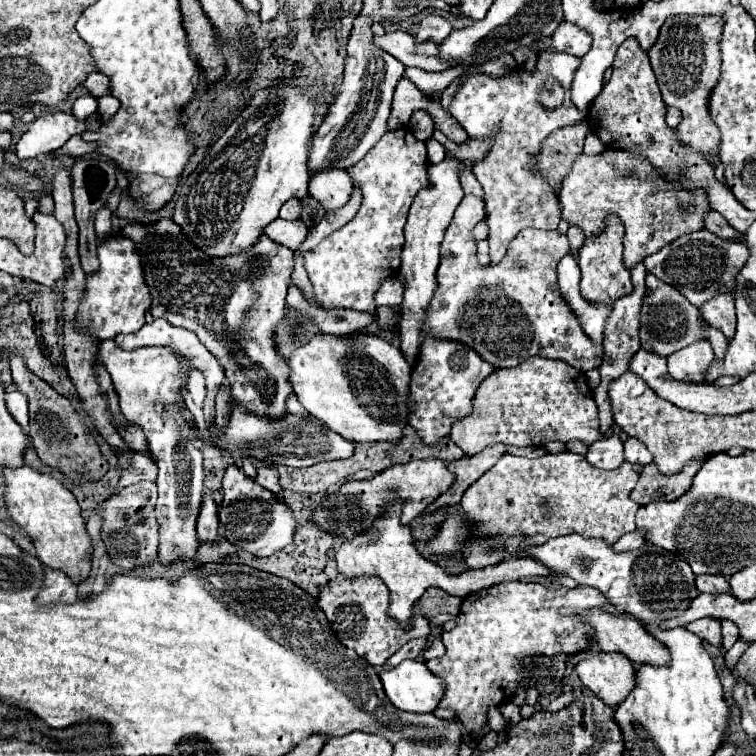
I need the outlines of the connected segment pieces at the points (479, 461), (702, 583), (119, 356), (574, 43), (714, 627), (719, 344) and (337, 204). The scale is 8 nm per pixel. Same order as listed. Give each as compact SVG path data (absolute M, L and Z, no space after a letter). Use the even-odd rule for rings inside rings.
M495 444L495 446L485 448L485 450L479 452L479 454L463 456L461 460L451 462L451 464L449 464L449 470L455 474L453 486L451 486L445 494L441 494L433 504L429 504L429 508L427 508L423 514L433 514L435 510L439 510L439 508L443 508L443 506L459 504L463 492L465 492L479 476L483 476L489 468L493 468L493 466L497 464L497 460L499 460L501 456L505 456L505 454L507 454L507 446Z
M697 576L695 582L699 592L709 592L709 594L729 592L729 582L723 576Z
M103 340L101 342L101 350L99 350L99 358L103 362L103 366L107 368L107 372L111 374L113 386L119 394L119 404L121 404L121 412L127 420L131 420L131 424L137 424L139 428L143 428L143 434L147 436L149 442L149 452L153 456L153 460L159 466L159 476L157 476L157 488L159 488L159 502L155 508L155 516L159 522L159 560L163 566L169 566L177 560L195 560L197 556L197 548L201 546L199 538L197 538L197 516L199 516L199 508L203 504L203 454L197 448L195 440L195 432L191 432L191 424L187 424L189 420L189 412L185 408L185 400L183 400L183 390L185 390L185 380L187 380L187 368L189 368L189 360L175 354L171 348L167 346L147 346L147 348L137 348L137 350L123 350L115 344L115 340ZM155 404L163 404L169 412L169 420L163 422L161 414L157 412Z
M563 22L555 34L551 36L553 48L559 52L567 52L573 56L583 58L591 50L591 34L587 34L583 28Z
M697 620L697 622L691 622L687 630L713 646L721 646L721 622L719 620Z
M647 276L647 296L643 298L641 306L641 328L639 328L639 338L641 338L641 348L647 352L655 352L659 356L671 356L673 352L697 342L697 340L707 340L713 346L715 358L723 360L729 340L723 336L723 332L711 328L705 324L701 312L697 306L685 300L685 296L677 290L667 286L665 282L657 280L655 276ZM669 288L669 296L667 296ZM671 302L671 308L665 308L665 304Z
M343 170L317 172L309 182L309 194L321 202L325 210L337 210L351 198L353 182Z

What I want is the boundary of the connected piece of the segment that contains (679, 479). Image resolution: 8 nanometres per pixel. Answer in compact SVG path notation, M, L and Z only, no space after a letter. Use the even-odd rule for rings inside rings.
M655 464L643 468L637 486L631 492L631 500L637 504L649 504L655 500L677 500L691 486L693 476L701 464L687 464L687 468L675 476L663 476Z

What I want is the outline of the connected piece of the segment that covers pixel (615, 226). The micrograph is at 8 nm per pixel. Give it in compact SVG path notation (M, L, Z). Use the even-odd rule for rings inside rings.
M609 216L607 226L601 236L595 240L585 240L585 246L579 252L581 268L581 296L591 304L613 304L615 300L633 292L631 274L623 264L623 226L619 218Z

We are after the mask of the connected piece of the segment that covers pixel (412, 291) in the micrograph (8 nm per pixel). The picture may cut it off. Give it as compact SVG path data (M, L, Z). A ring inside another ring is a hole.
M439 130L435 132L435 138L445 148L445 160L437 166L429 166L429 186L421 188L413 200L413 206L409 210L409 220L405 224L405 248L401 256L401 274L407 278L407 288L401 304L401 352L405 354L407 362L413 366L419 354L419 336L421 336L421 324L425 316L425 308L431 302L431 296L437 288L437 266L439 266L439 246L443 242L445 230L451 224L453 212L459 206L461 198L465 196L461 184L459 184L459 172L469 166L473 168L477 162L481 162L487 152L491 150L491 142L495 134L485 138L467 138L461 144L455 144L453 140L445 138Z

